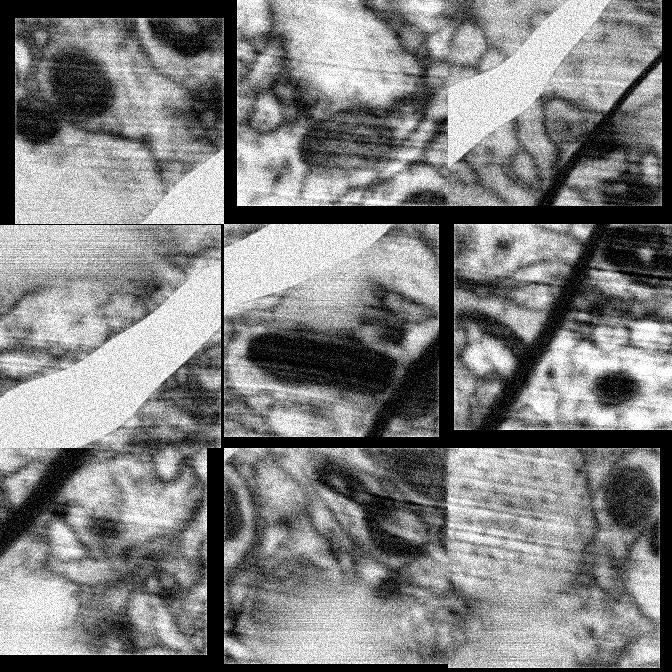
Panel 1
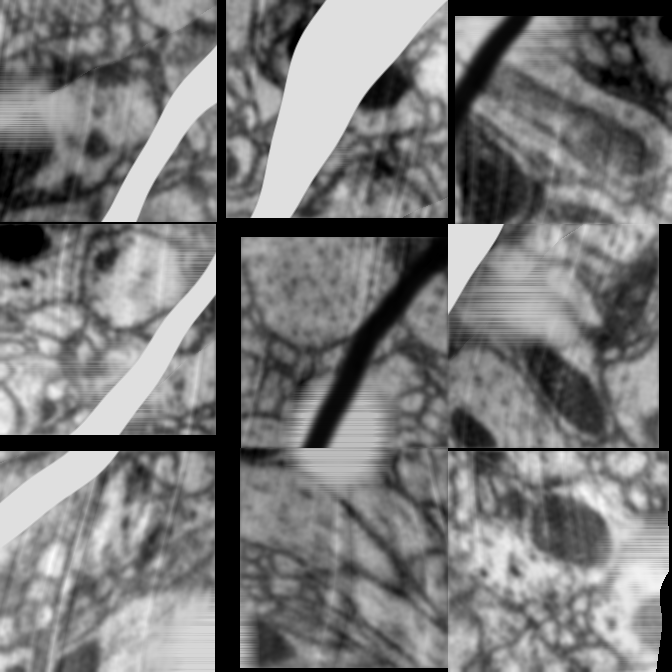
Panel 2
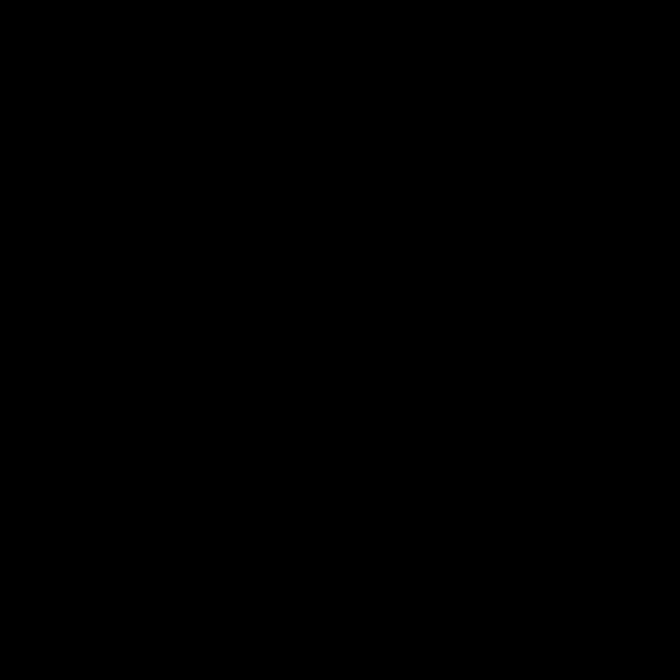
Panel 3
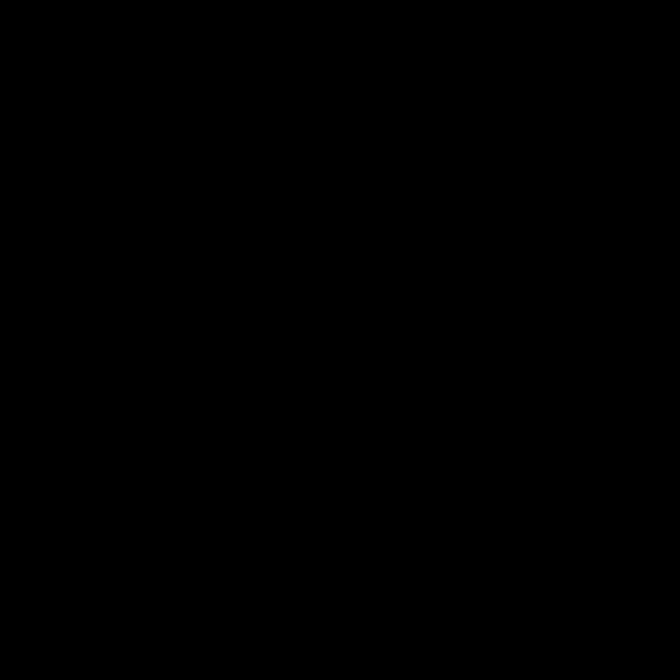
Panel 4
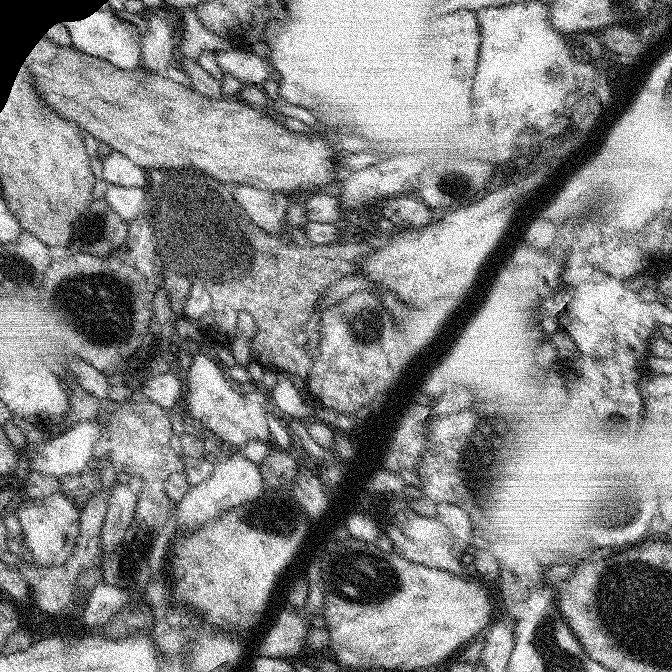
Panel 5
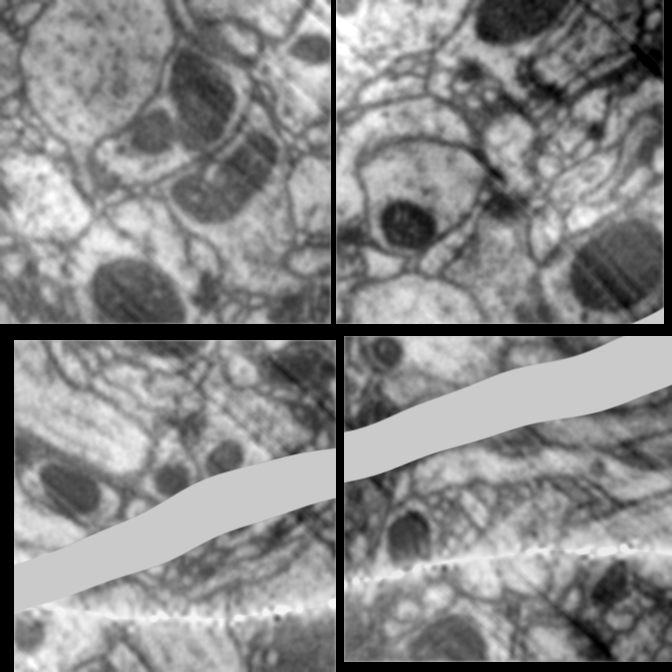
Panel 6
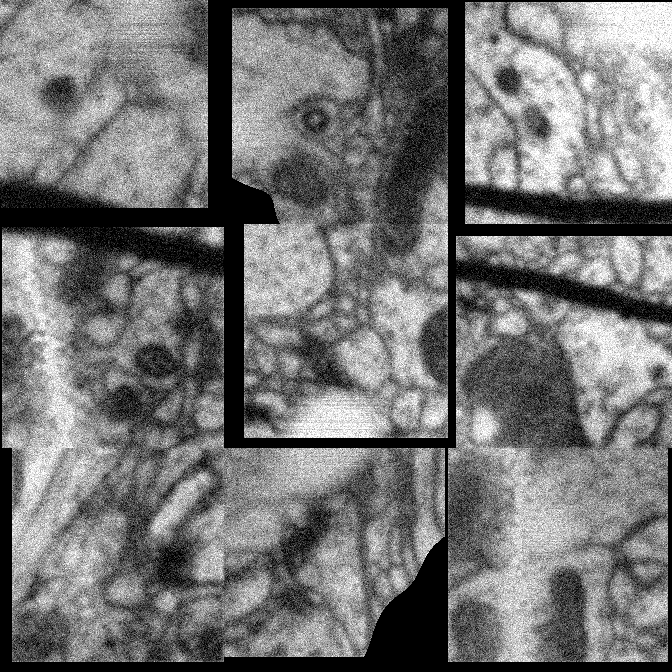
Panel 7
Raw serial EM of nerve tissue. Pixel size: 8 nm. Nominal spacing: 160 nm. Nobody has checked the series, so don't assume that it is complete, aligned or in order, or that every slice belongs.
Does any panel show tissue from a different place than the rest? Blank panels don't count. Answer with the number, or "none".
none

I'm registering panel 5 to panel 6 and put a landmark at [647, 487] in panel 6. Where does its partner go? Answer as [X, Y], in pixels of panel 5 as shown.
[101, 623]

